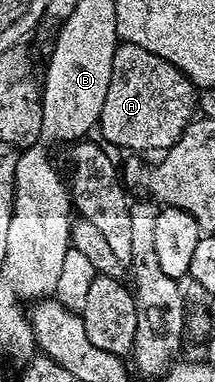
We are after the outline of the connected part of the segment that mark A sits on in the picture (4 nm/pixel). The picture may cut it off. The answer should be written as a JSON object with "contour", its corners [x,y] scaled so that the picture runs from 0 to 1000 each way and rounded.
{"contour":[[[553,113],[521,152],[521,215],[502,225],[502,257],[484,257],[474,306],[451,319],[451,332],[474,335],[470,364],[498,380],[535,377],[540,385],[591,387],[605,398],[753,403],[823,372],[837,351],[856,351],[856,340],[907,304],[912,225],[833,178],[800,173],[800,162],[707,141],[707,131],[670,131],[628,115]]]}

